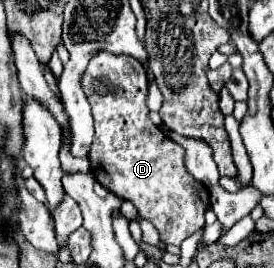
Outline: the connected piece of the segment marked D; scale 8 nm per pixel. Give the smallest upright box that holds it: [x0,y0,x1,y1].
[82,51,208,245]

